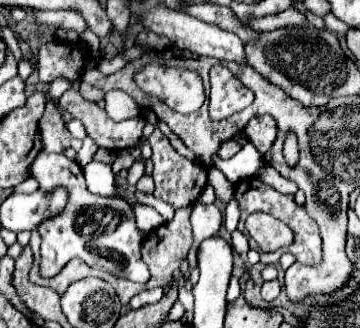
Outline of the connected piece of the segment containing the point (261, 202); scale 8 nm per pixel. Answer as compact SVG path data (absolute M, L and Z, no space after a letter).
M251 176L251 178L245 178L241 182L235 184L235 200L239 204L239 210L241 211L240 220L237 226L237 230L240 232L245 231L245 218L251 214L251 212L267 212L271 216L277 216L281 222L285 222L294 233L294 243L290 248L282 248L278 250L278 258L270 257L273 253L264 253L260 251L260 262L263 265L277 264L281 255L285 252L292 251L297 261L306 264L313 265L321 261L322 258L322 240L318 230L316 222L309 217L305 208L301 204L295 202L293 196L287 196L287 194L281 194L277 192L273 186L265 184L259 180L259 176Z

